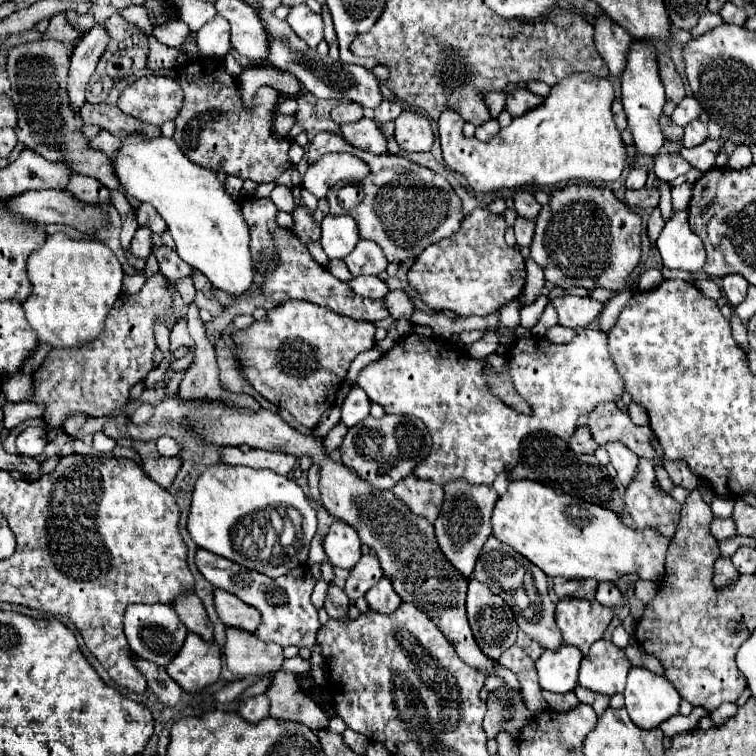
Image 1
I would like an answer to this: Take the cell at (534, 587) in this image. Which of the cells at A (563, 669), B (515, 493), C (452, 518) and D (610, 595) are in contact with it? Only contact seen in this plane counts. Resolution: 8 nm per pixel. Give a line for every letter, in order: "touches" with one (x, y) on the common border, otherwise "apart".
A: touches (554, 648)
B: touches (520, 554)
C: touches (478, 555)
D: apart

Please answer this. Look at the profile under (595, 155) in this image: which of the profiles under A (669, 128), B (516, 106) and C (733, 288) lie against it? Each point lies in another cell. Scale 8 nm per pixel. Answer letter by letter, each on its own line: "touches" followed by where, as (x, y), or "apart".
A: apart
B: touches (529, 109)
C: apart

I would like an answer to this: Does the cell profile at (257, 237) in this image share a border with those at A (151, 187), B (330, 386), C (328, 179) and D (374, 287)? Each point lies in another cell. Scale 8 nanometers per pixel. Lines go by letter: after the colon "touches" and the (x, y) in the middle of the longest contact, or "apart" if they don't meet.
A: touches (248, 230)
B: touches (328, 309)
C: apart
D: touches (363, 295)

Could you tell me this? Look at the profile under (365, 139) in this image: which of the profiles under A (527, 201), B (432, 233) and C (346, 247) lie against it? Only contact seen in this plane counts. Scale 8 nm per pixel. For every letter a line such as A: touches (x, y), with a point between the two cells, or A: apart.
A: apart
B: touches (358, 148)
C: apart

